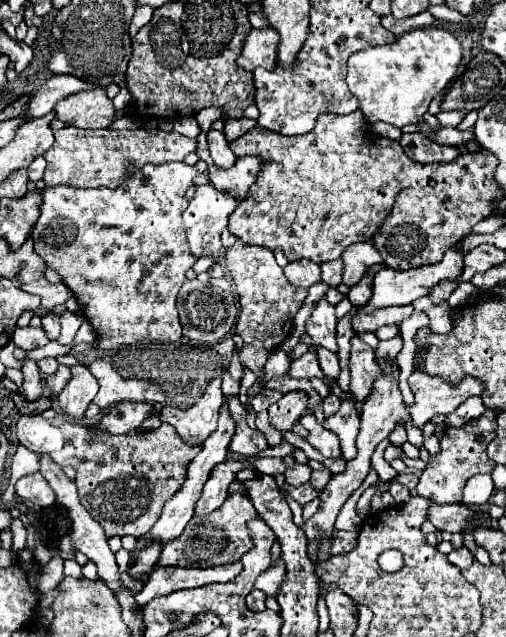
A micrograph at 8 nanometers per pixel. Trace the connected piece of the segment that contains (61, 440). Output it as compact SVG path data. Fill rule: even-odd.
M41 415L19 417L17 439L29 451L51 455L55 463L75 469L79 499L91 511L93 519L105 527L107 537L131 535L135 539L157 523L165 501L183 485L185 465L201 449L183 443L171 425L137 435L97 435L95 443L87 443L87 427L61 415L53 419Z

